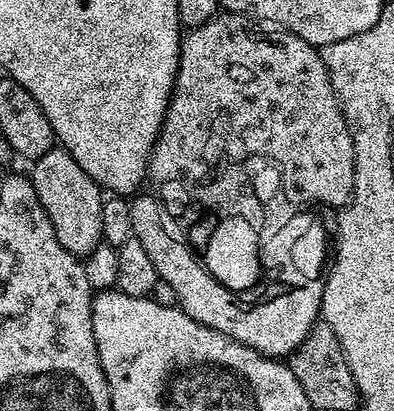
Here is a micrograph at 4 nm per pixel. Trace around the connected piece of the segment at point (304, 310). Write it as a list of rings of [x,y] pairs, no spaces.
[[[146,193],[130,199],[131,237],[141,240],[145,252],[149,252],[149,257],[153,259],[153,268],[157,268],[159,273],[159,280],[173,284],[179,309],[193,316],[193,320],[253,348],[267,358],[283,360],[294,354],[305,336],[309,336],[316,322],[320,321],[323,290],[291,290],[291,294],[279,294],[279,298],[271,298],[271,302],[267,302],[267,298],[242,298],[238,293],[225,296],[229,298],[215,298],[217,283],[214,276],[198,257],[191,255],[190,248],[181,239],[175,238],[176,219],[172,218],[163,203],[154,193]]]

